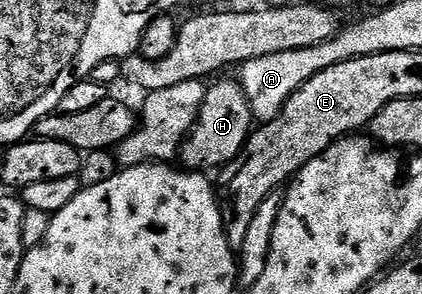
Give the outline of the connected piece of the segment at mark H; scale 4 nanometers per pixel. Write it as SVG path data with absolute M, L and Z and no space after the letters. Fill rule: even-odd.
M234 78L211 84L206 90L197 122L180 148L181 162L189 170L212 171L214 167L223 168L236 156L241 155L243 145L253 129L254 118L241 82Z

